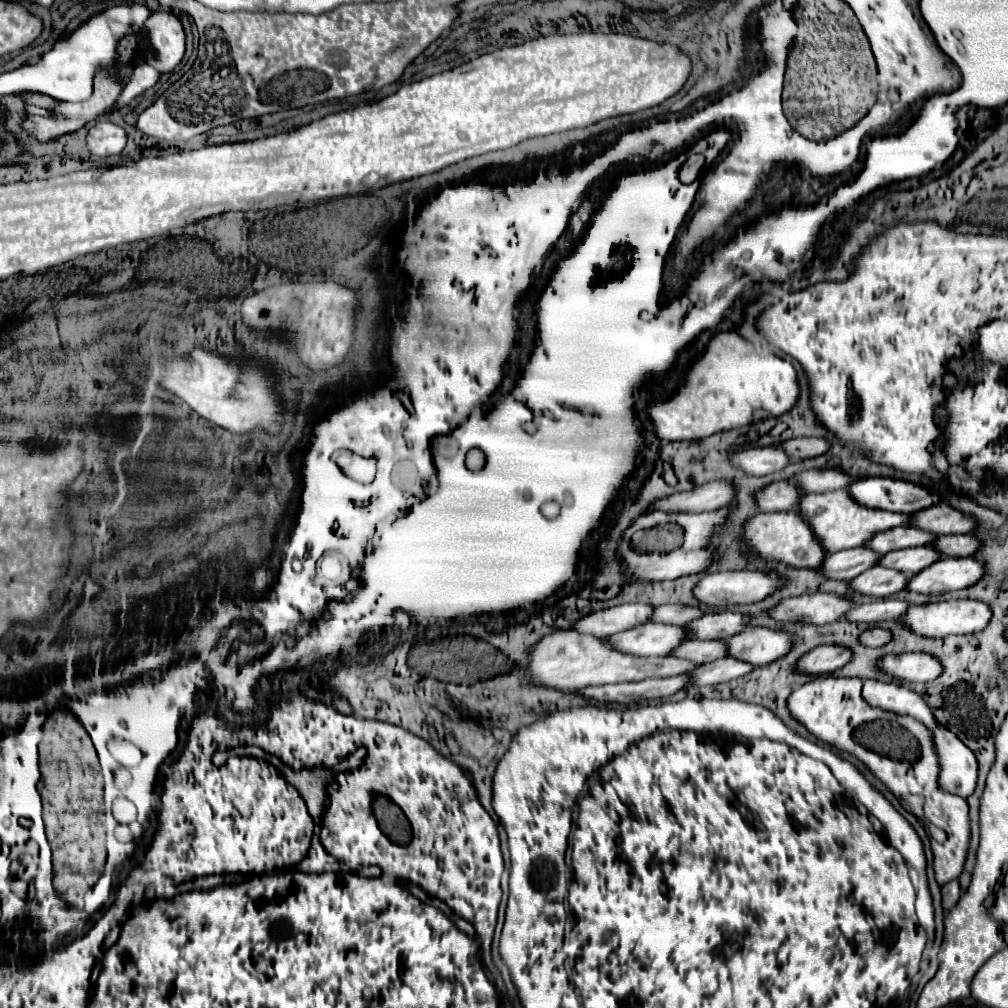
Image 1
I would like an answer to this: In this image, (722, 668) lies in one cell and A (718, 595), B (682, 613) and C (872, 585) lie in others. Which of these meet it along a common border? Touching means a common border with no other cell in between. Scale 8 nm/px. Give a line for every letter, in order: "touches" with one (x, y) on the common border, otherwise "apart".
A: apart
B: apart
C: apart

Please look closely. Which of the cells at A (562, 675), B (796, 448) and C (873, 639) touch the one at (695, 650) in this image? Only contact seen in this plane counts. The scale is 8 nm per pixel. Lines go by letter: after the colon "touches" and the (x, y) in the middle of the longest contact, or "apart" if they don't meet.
A: touches (687, 659)
B: apart
C: apart

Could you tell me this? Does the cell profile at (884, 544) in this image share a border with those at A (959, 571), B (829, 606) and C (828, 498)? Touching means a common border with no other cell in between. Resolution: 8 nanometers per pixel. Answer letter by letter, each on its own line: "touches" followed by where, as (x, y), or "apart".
A: apart
B: apart
C: touches (886, 531)

